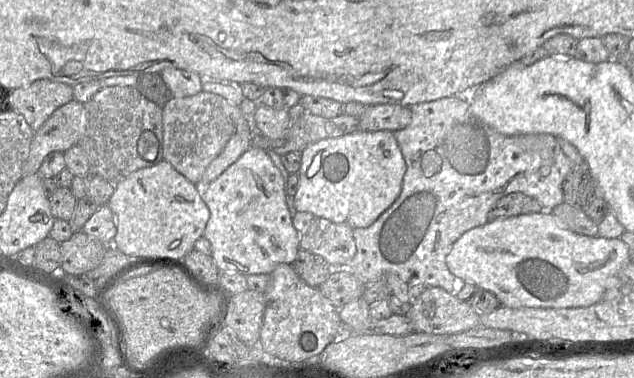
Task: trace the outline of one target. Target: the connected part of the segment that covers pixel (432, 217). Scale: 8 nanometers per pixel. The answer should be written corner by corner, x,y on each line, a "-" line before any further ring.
470,91
411,106
410,124
393,132
407,165
401,193
372,225
353,228
356,254
349,264
332,266
333,271
348,271
362,284
395,273
408,286
423,284
451,293
455,276
446,265
446,256
465,232
488,223
488,213
499,199
521,192
535,198
545,210
552,210
564,202
563,180
573,163
562,151
556,137
548,133
501,134
471,113

